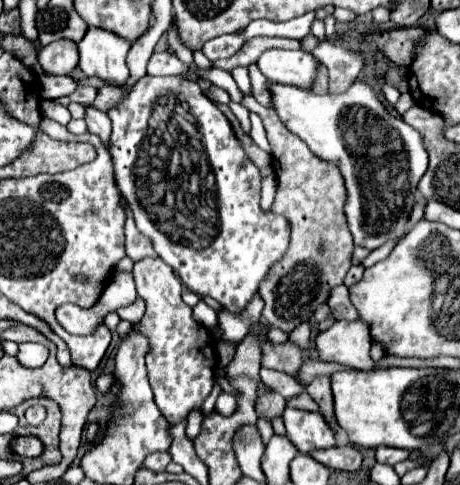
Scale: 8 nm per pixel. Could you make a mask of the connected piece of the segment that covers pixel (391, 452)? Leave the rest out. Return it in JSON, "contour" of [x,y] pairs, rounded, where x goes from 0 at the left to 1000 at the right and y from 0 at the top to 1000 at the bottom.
{"contour":[[[824,920],[824,924],[815,924],[815,944],[820,944],[820,953],[837,953],[837,957],[859,961],[863,953],[885,948],[885,944],[889,944],[889,932],[885,932],[885,928],[872,928],[872,924]]]}

